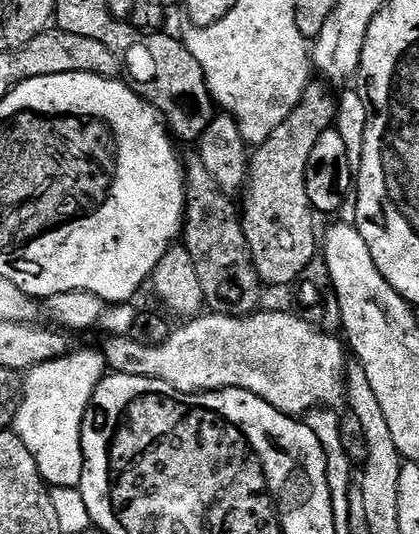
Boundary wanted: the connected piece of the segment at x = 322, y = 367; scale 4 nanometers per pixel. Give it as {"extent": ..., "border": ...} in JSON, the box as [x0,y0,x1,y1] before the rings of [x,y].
{"extent":[105,311,349,417],"border":[[[262,311],[242,317],[200,314],[179,325],[183,327],[176,326],[168,339],[155,347],[138,344],[130,337],[108,338],[107,351],[105,350],[106,366],[117,375],[165,381],[165,385],[173,385],[175,391],[182,391],[184,395],[194,395],[200,391],[224,391],[230,387],[245,389],[261,397],[261,401],[269,401],[273,409],[296,417],[303,417],[315,408],[326,408],[335,403],[334,399],[342,400],[345,395],[345,372],[349,362],[344,344],[339,344],[334,334],[318,331],[298,314]]]}

